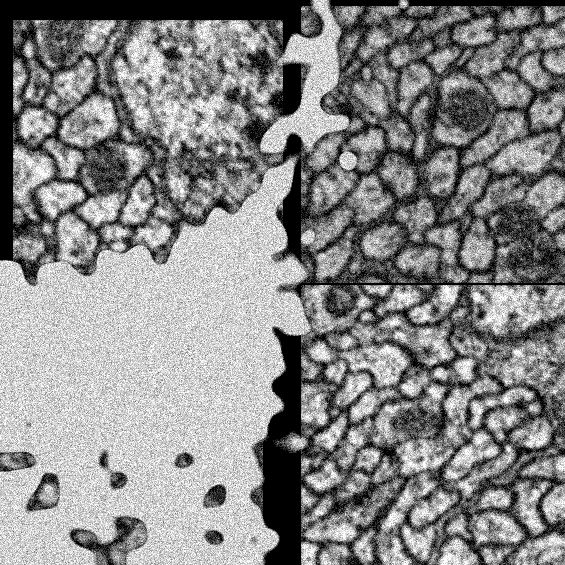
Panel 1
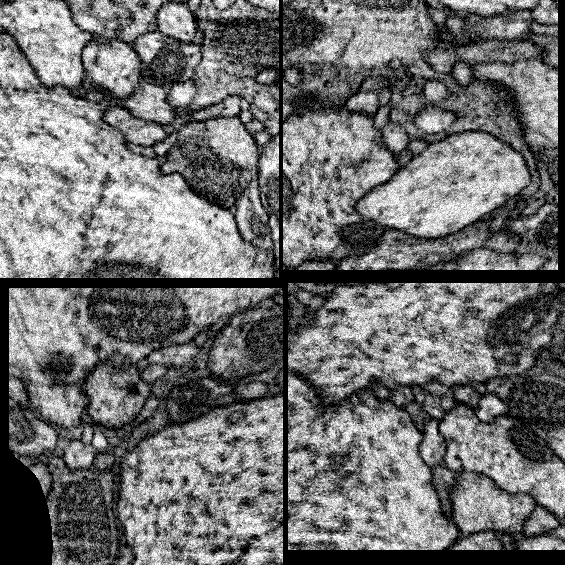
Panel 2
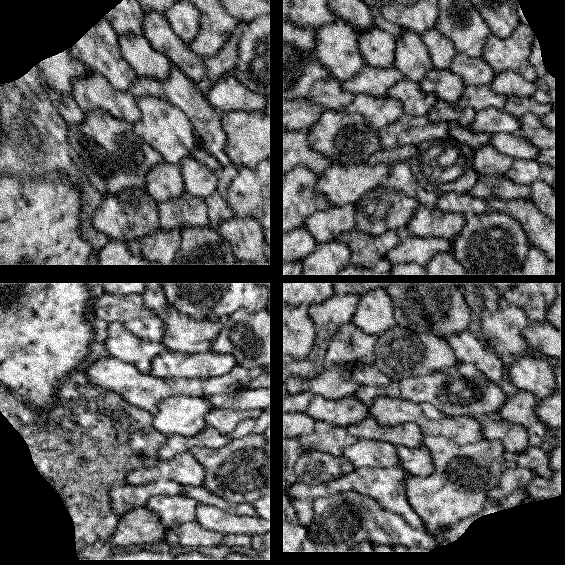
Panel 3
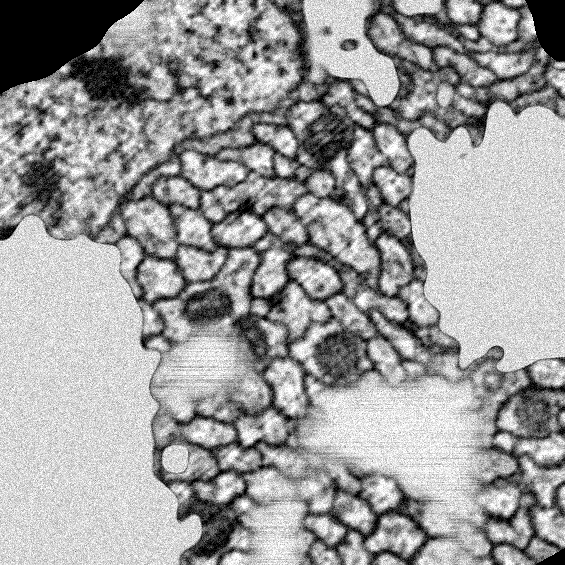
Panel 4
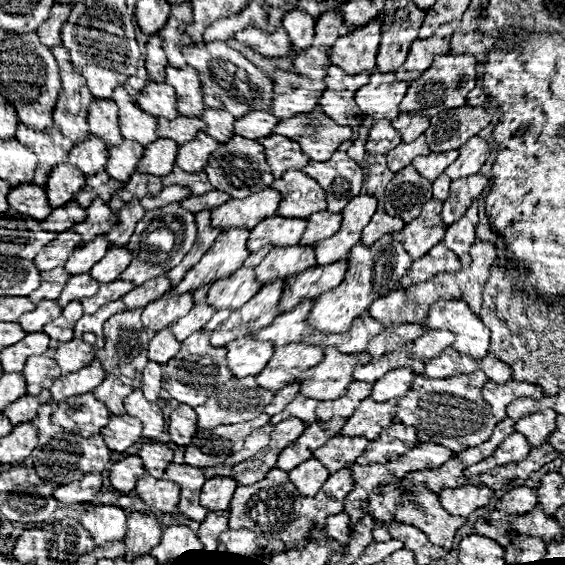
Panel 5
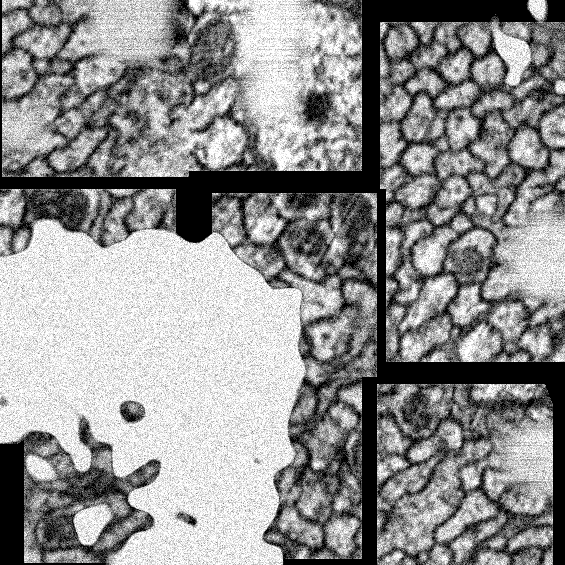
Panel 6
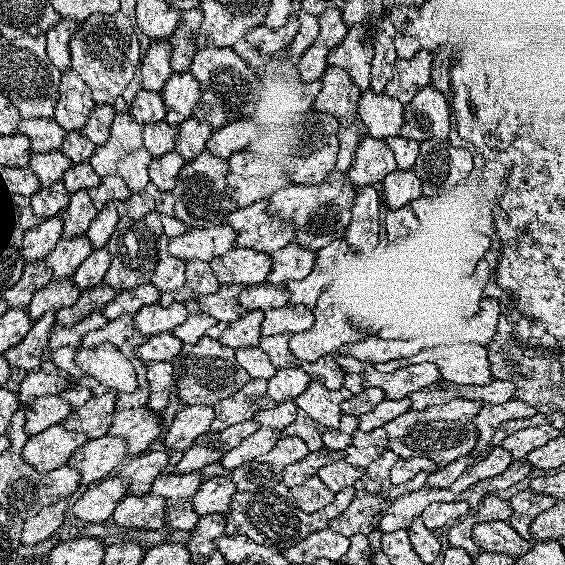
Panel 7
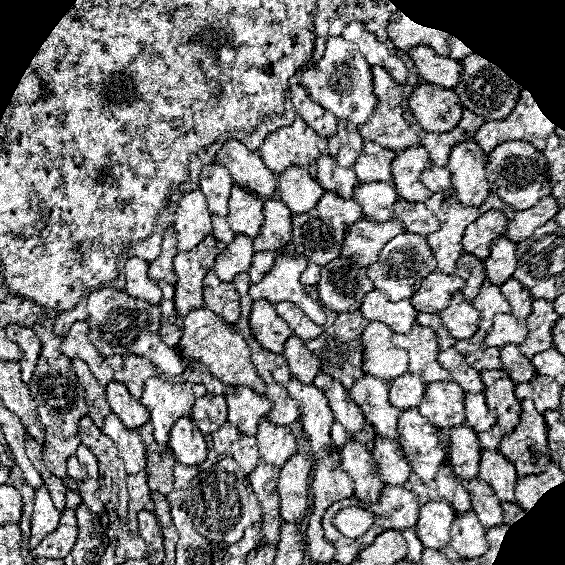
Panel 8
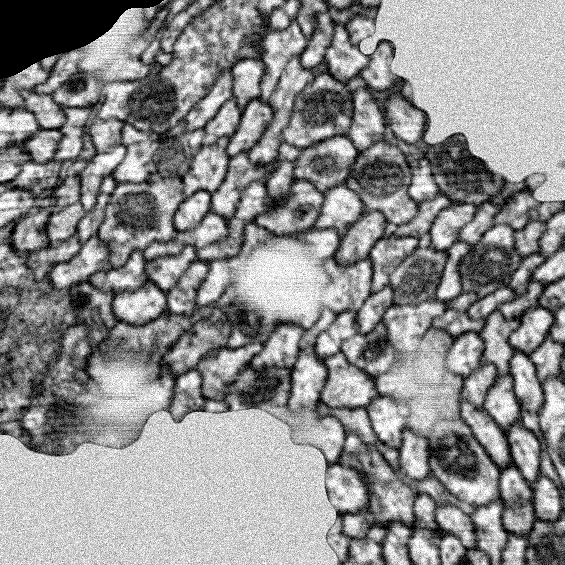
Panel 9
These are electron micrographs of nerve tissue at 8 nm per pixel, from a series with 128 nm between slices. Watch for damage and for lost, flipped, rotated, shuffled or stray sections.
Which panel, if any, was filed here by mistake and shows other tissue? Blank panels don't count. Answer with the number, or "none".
2

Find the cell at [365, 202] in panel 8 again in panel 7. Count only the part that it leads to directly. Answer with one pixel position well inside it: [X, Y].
[339, 99]

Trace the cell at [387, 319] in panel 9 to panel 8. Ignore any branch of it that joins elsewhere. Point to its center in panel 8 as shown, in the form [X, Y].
[385, 360]

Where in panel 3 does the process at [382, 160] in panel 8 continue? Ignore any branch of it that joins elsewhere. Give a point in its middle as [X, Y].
[138, 54]

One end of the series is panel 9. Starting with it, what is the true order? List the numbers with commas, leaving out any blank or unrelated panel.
9, 3, 5, 7, 1, 6, 4, 8

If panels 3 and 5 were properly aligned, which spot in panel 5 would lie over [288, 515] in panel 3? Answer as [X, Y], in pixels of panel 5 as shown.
[454, 475]

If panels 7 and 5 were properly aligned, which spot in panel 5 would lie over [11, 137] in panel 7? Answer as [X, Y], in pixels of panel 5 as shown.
[16, 154]

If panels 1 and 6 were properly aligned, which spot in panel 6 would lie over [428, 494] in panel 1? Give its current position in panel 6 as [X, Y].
[425, 559]

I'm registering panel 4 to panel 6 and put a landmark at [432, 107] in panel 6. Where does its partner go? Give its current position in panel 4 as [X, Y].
[370, 529]

